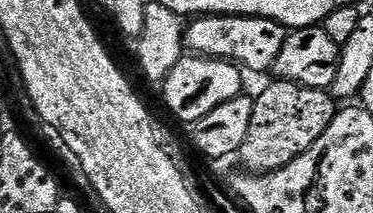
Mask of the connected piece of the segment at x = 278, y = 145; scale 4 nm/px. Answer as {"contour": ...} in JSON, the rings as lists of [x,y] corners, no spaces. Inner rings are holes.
{"contour":[[[274,79],[261,93],[256,93],[251,110],[251,126],[247,126],[247,138],[239,160],[246,164],[253,174],[274,172],[287,166],[299,154],[303,154],[331,126],[339,111],[336,99],[324,88],[308,88],[295,82]]]}

